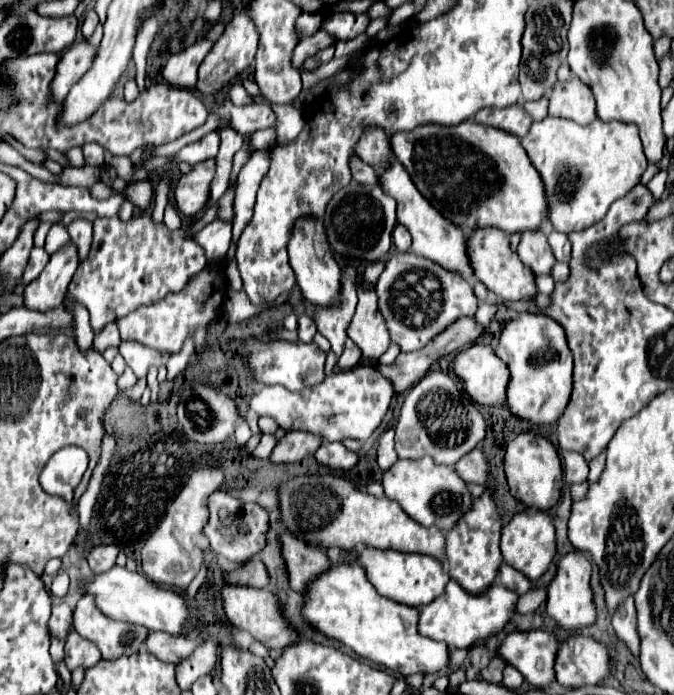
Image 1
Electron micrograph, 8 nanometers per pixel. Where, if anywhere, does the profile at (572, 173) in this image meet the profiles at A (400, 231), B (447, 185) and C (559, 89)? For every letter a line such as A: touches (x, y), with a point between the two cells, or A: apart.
A: apart
B: touches (539, 176)
C: touches (572, 120)

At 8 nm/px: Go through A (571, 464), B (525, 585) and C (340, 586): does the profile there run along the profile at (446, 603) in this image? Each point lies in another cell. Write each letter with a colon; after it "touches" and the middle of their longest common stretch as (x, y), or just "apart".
A: apart
B: touches (508, 588)
C: touches (428, 636)

